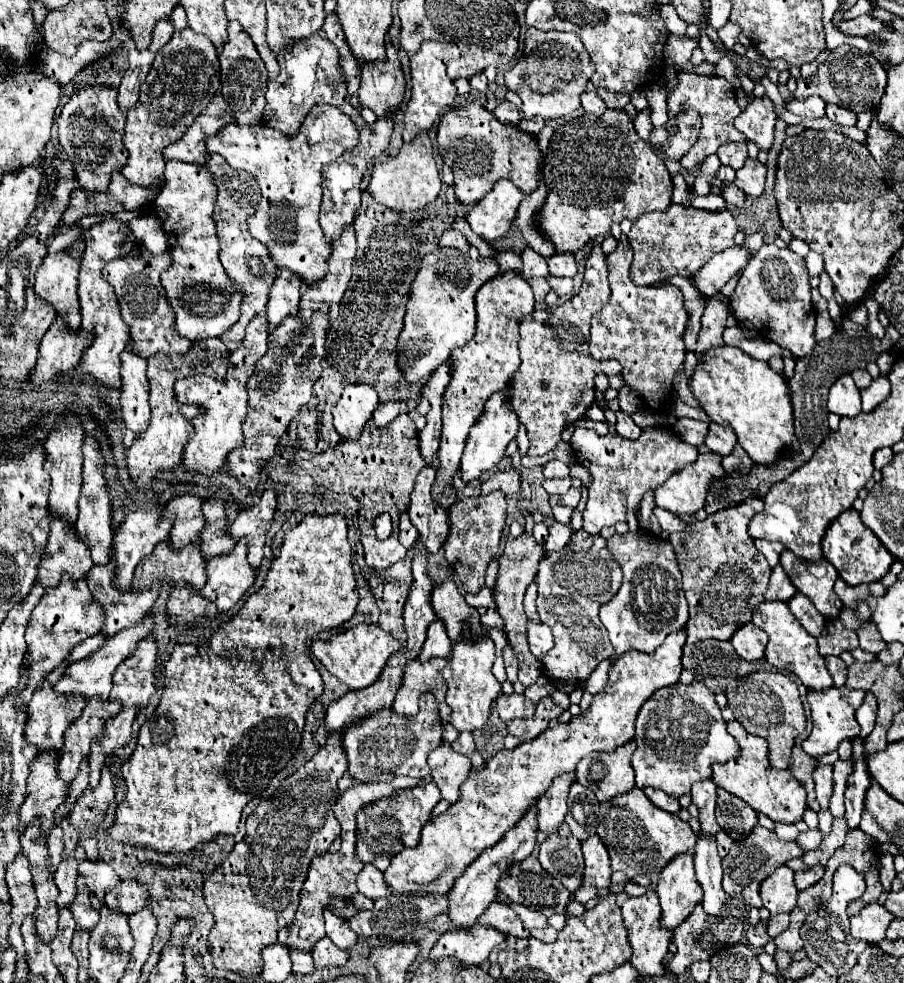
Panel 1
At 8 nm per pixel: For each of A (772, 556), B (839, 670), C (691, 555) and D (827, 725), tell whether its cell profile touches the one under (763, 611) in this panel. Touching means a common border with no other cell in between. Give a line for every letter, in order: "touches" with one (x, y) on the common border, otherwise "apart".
A: apart
B: touches (828, 671)
C: touches (754, 608)
D: touches (821, 690)

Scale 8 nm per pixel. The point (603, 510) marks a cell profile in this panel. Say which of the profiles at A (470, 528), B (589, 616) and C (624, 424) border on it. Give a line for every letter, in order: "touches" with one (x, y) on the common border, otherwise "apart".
A: apart
B: touches (590, 533)
C: touches (628, 438)

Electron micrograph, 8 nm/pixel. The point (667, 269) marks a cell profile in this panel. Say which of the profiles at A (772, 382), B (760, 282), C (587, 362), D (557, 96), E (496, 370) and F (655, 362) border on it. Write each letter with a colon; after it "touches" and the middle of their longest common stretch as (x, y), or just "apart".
A: apart
B: apart
C: apart
D: apart
E: apart
F: touches (629, 268)

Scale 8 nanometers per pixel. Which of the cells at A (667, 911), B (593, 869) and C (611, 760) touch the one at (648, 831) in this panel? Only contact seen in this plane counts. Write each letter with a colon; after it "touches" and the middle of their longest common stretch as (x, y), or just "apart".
A: touches (673, 859)
B: touches (606, 850)
C: touches (618, 795)

